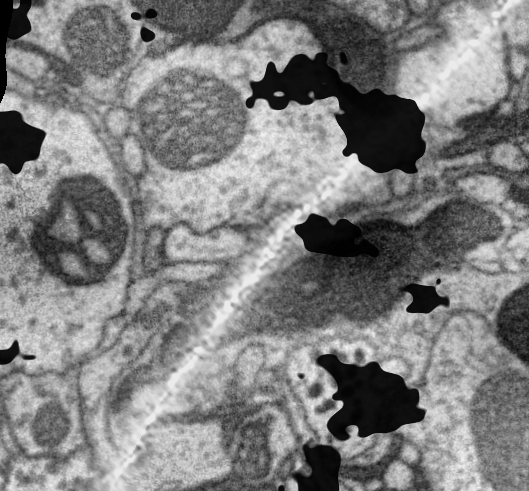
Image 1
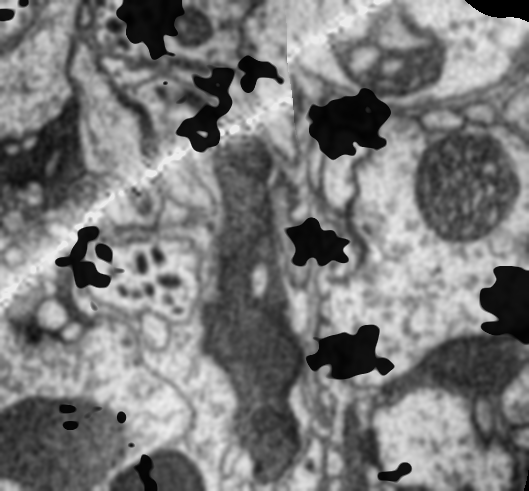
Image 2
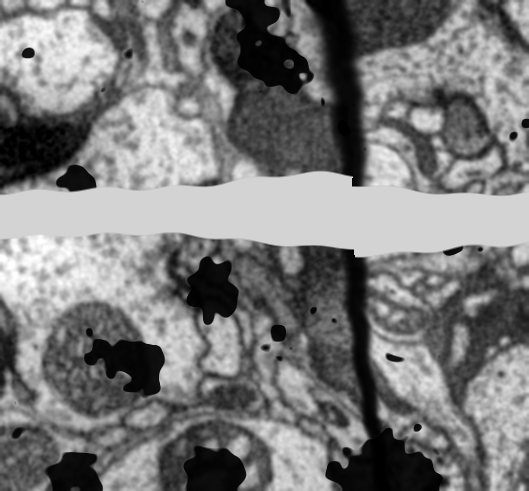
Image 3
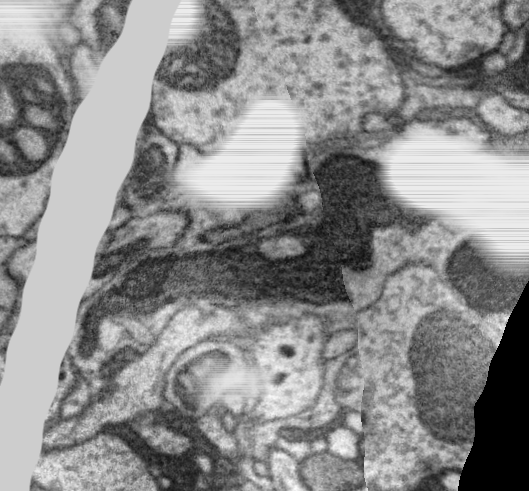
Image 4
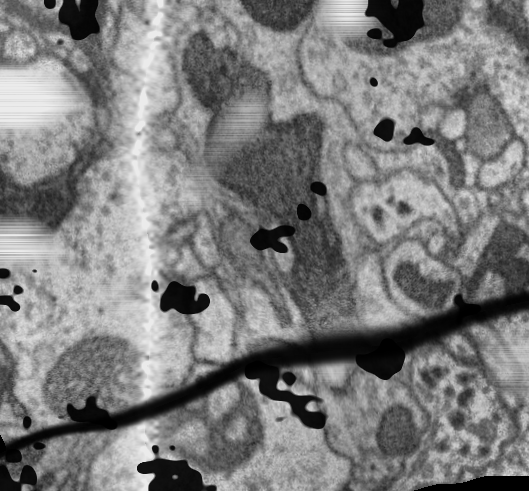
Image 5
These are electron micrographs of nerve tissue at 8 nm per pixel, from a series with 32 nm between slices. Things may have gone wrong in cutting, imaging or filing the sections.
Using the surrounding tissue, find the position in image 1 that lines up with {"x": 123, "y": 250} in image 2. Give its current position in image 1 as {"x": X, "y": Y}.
{"x": 317, "y": 426}

